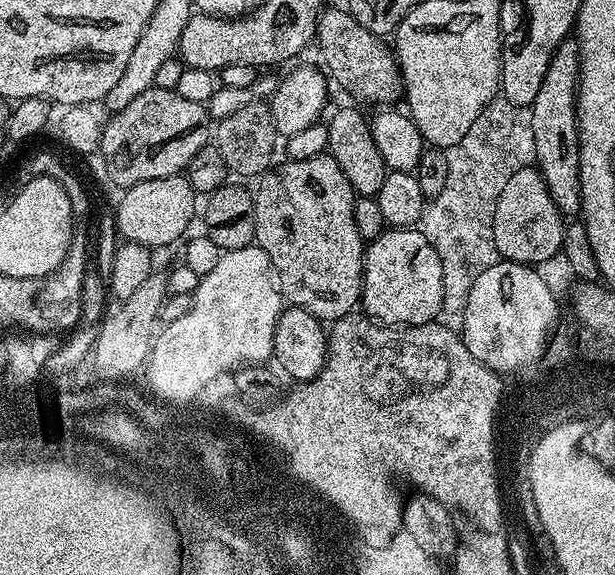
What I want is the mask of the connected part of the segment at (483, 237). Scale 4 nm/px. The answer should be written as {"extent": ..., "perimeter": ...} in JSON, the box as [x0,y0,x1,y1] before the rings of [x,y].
{"extent":[420,98,536,309],"perimeter":[[[496,98],[468,126],[468,134],[460,138],[450,148],[445,149],[448,158],[448,182],[440,194],[433,197],[427,203],[426,210],[422,214],[420,230],[428,238],[428,242],[436,250],[436,254],[442,263],[442,272],[446,275],[444,282],[444,298],[442,299],[443,309],[457,309],[462,296],[467,289],[472,288],[472,282],[488,266],[497,264],[500,257],[494,249],[494,215],[496,214],[496,202],[500,198],[500,193],[504,191],[504,186],[508,183],[508,178],[516,174],[516,170],[531,167],[535,163],[534,151],[536,150],[536,138],[532,134],[532,114],[529,108],[521,108],[512,102]]]}

